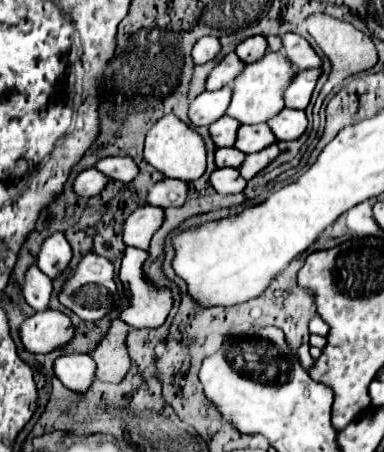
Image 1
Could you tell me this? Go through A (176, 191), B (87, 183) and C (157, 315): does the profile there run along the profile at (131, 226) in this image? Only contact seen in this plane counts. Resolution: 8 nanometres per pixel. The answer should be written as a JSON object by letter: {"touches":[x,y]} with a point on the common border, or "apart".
{"A":{"touches":[156,205]},"B":"apart","C":{"touches":[136,247]}}

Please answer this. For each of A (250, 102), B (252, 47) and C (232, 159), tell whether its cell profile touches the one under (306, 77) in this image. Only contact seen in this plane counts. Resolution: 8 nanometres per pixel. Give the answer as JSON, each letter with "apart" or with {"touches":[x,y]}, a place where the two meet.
{"A":{"touches":[286,88]},"B":"apart","C":"apart"}

